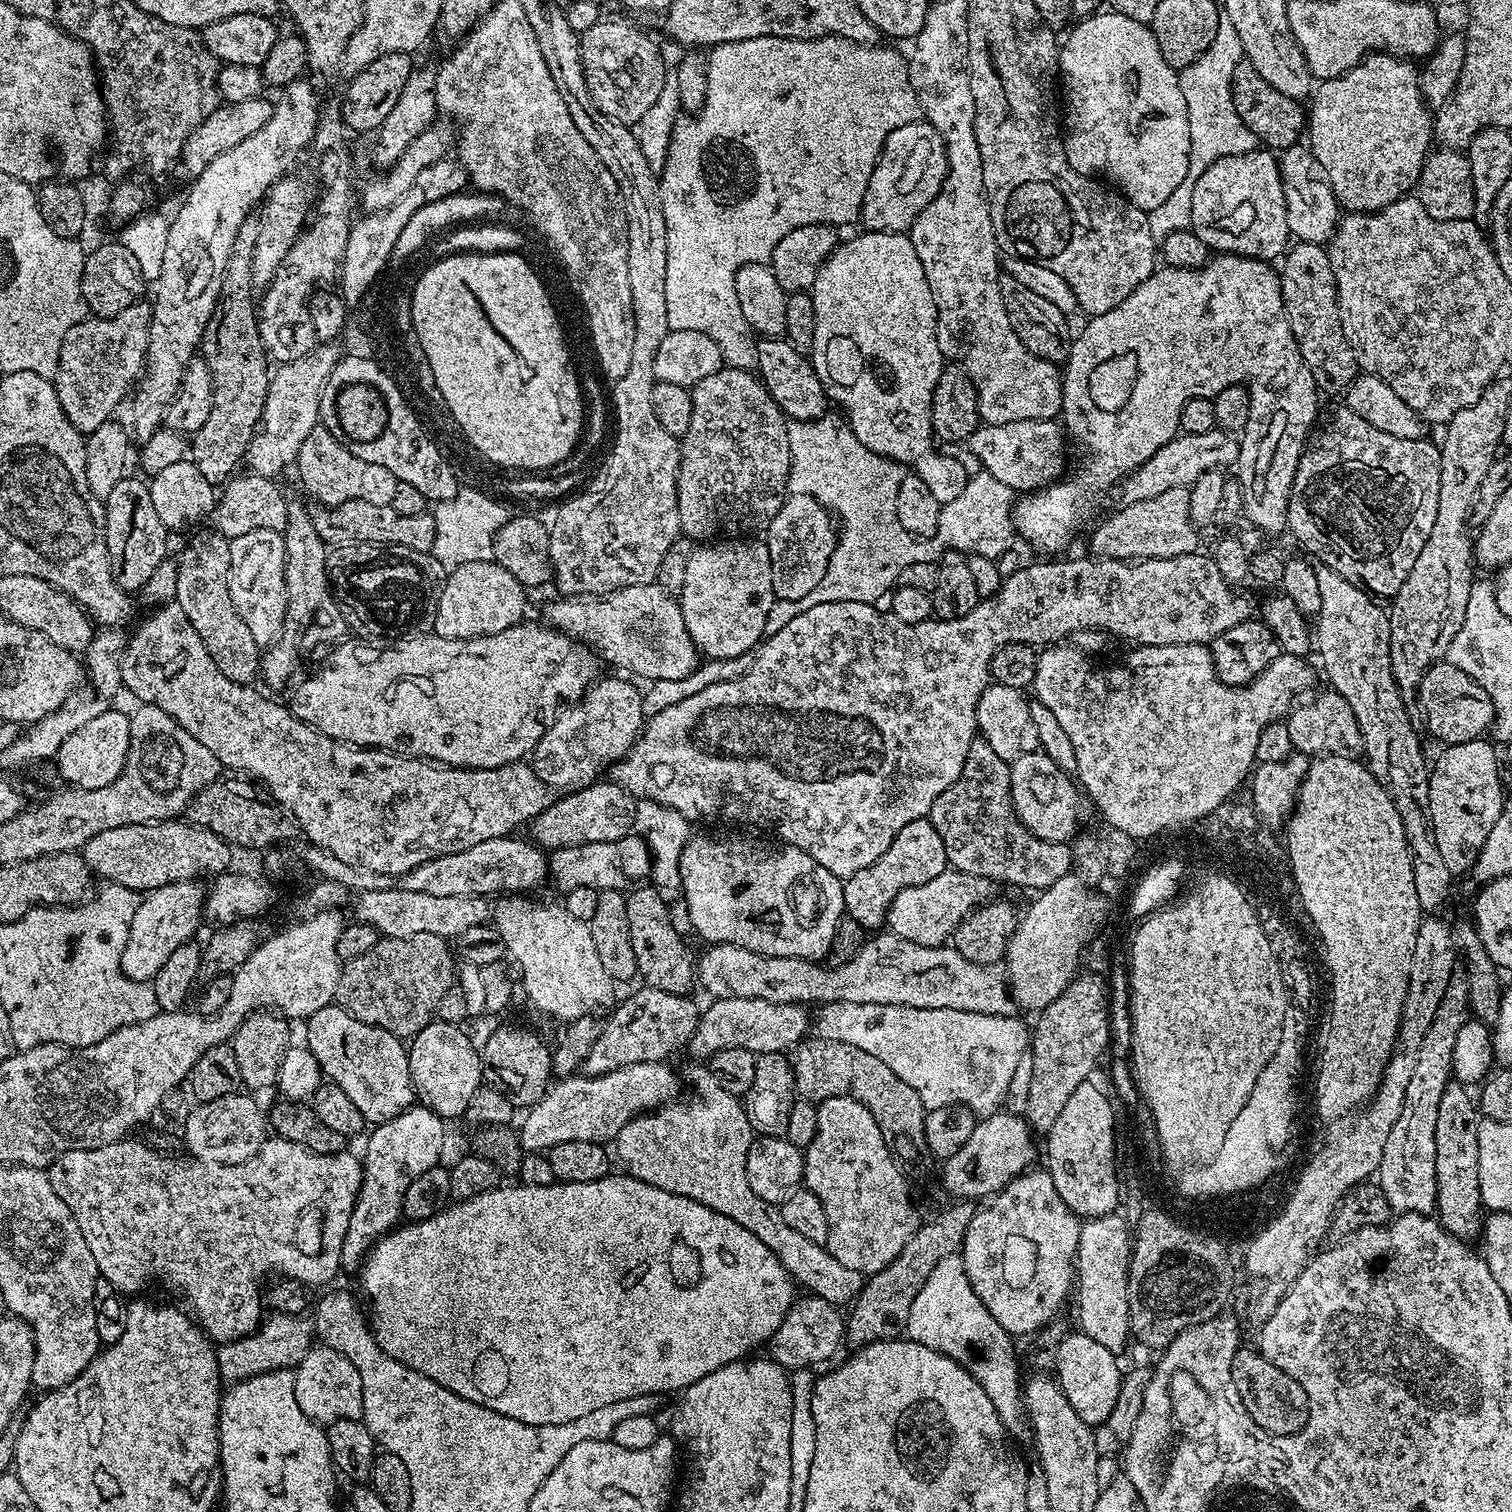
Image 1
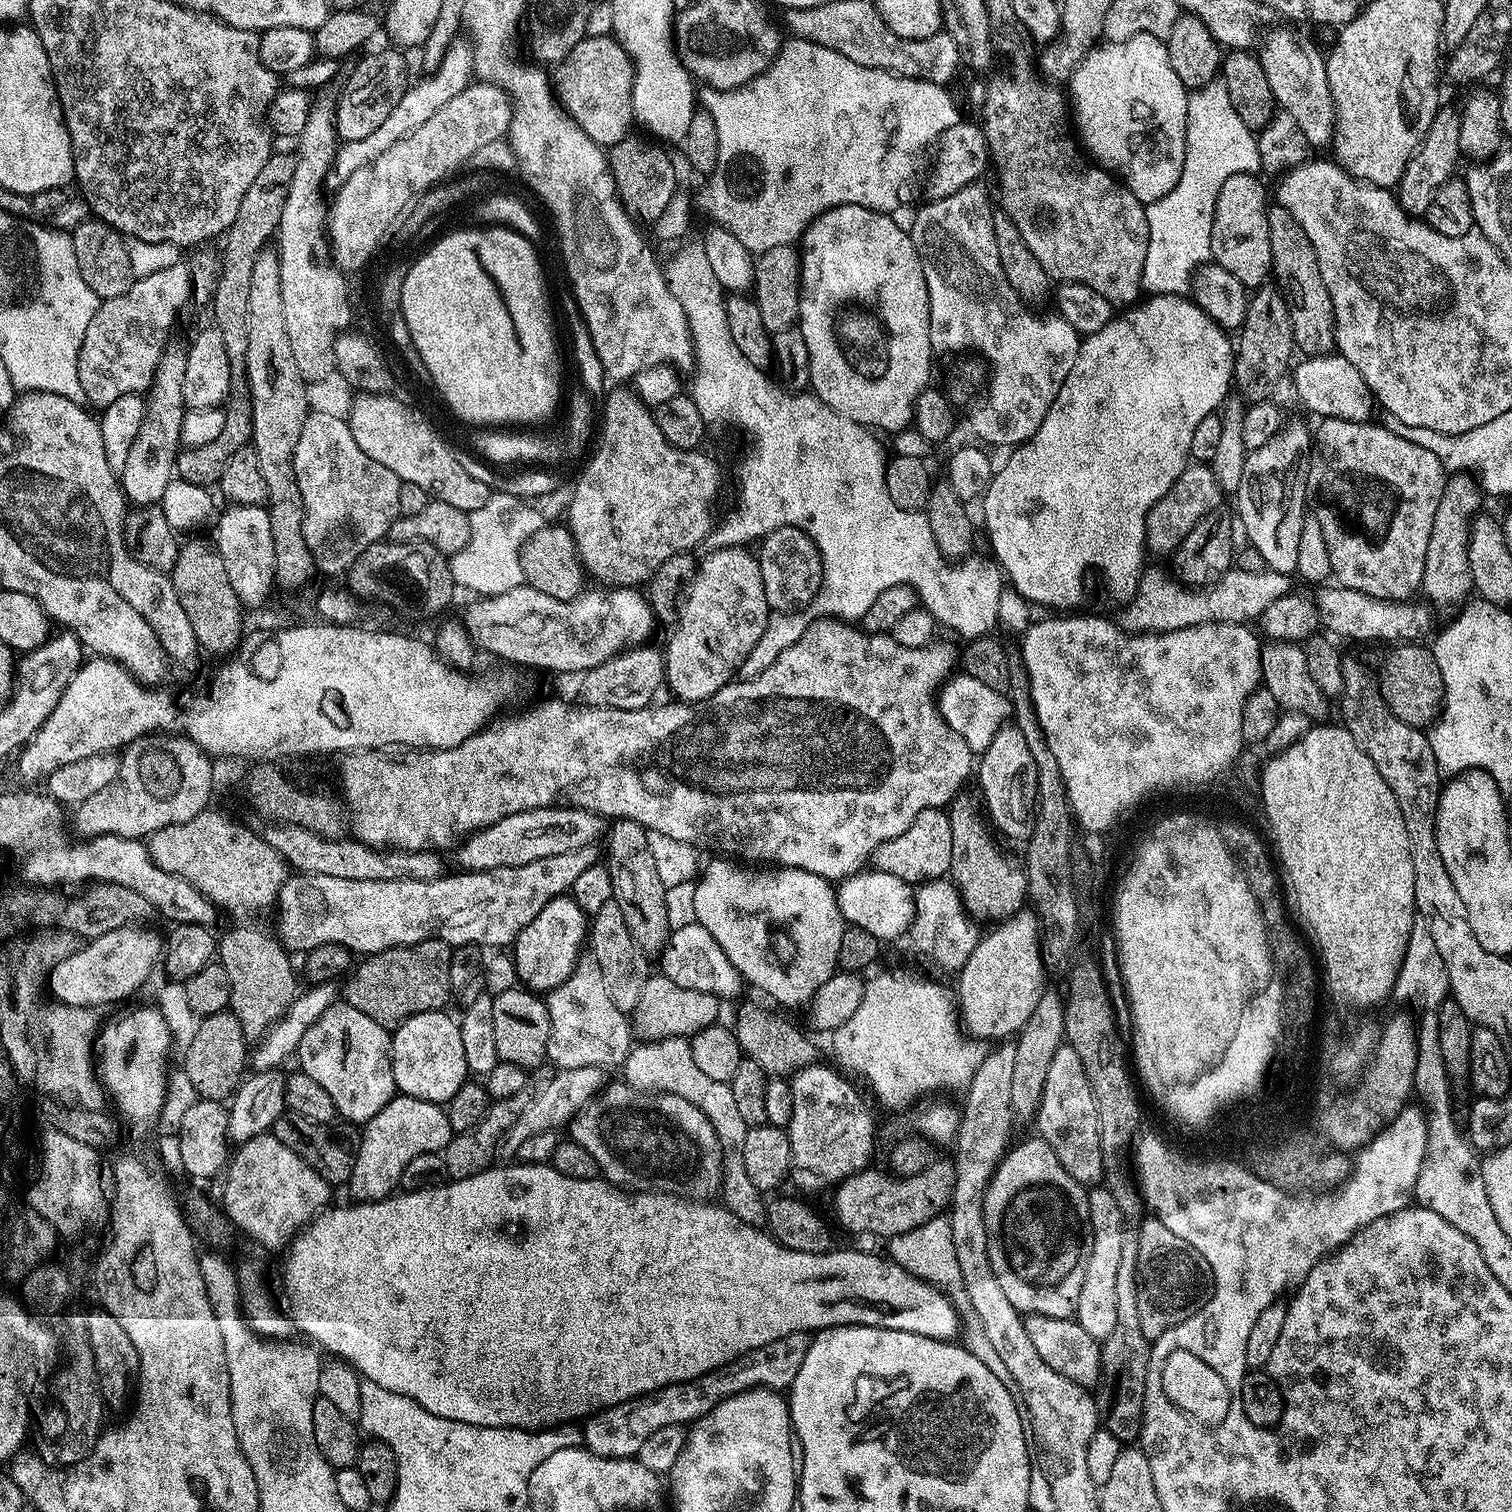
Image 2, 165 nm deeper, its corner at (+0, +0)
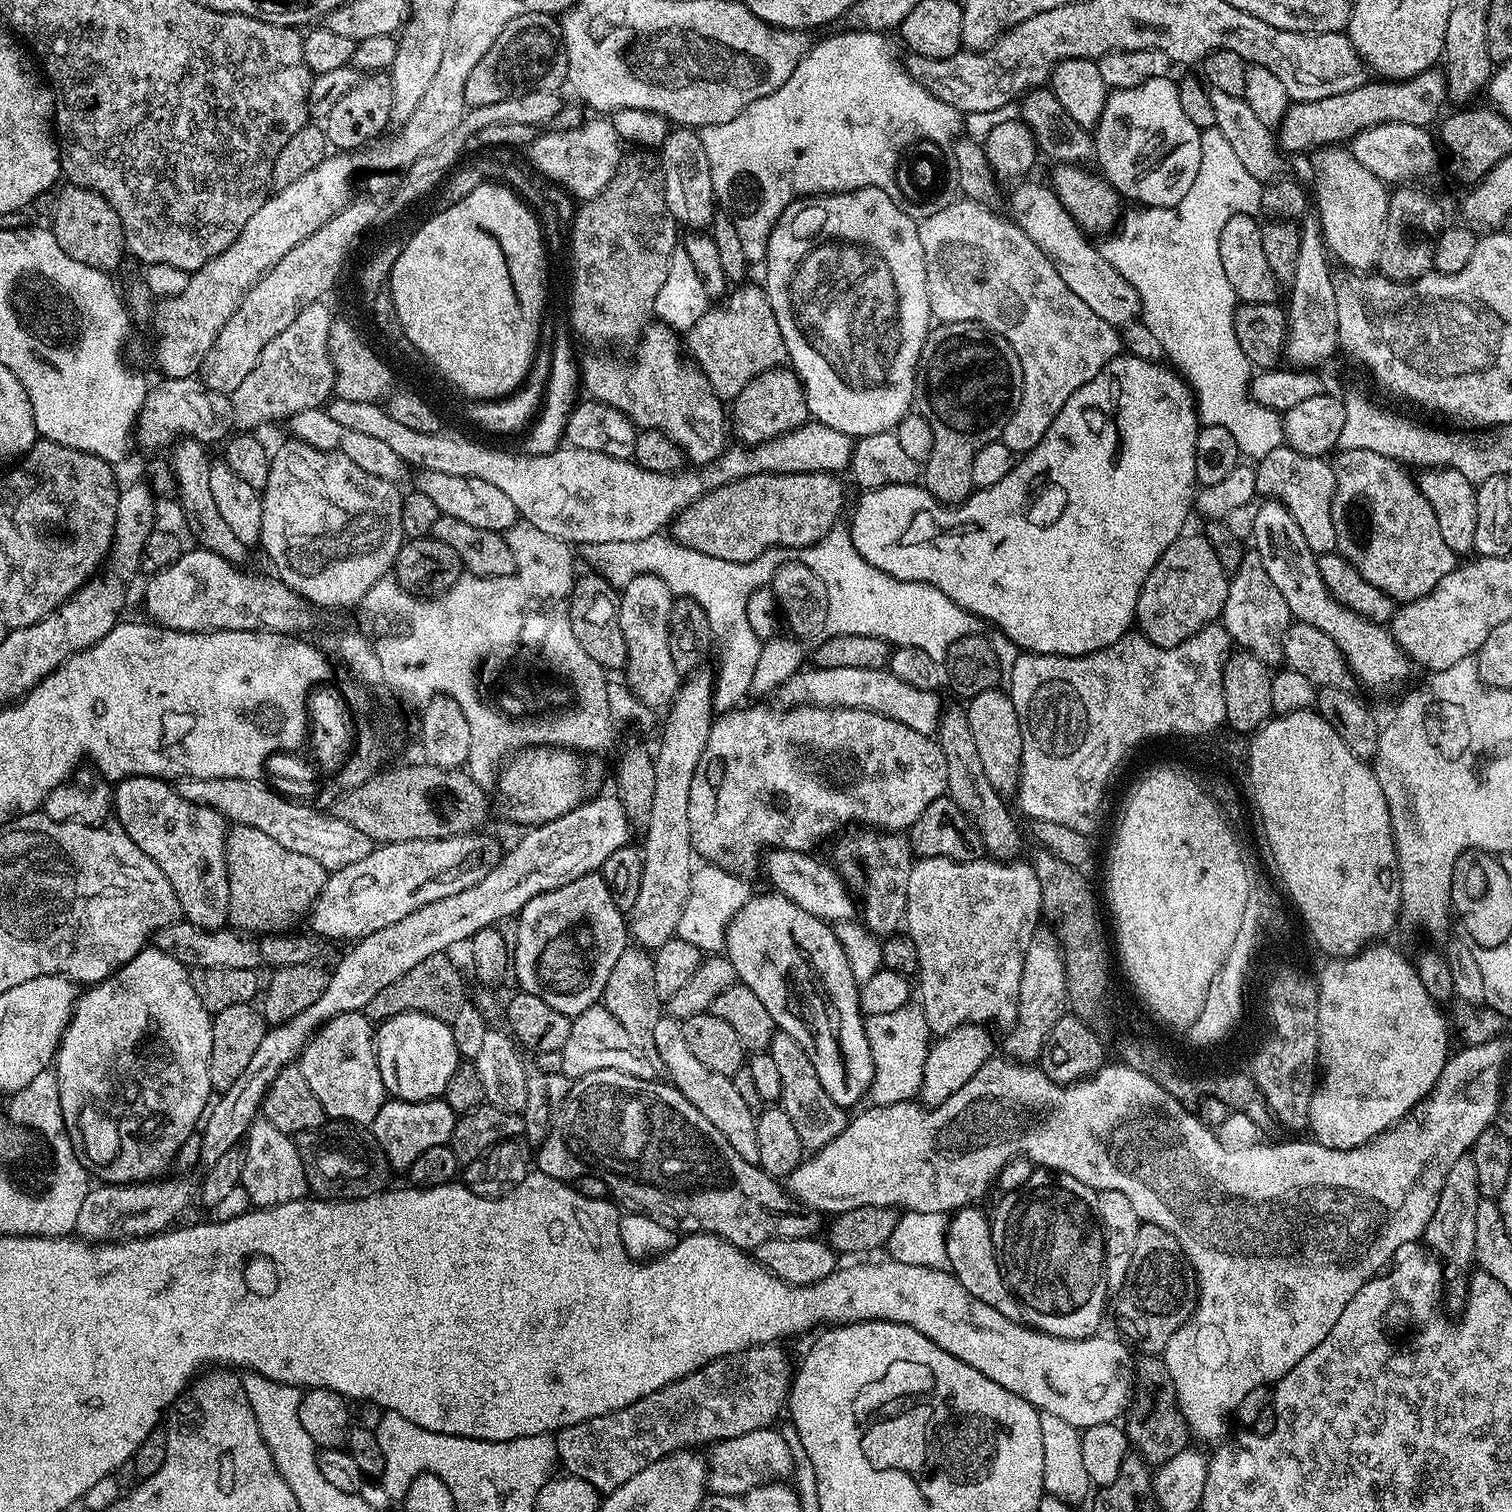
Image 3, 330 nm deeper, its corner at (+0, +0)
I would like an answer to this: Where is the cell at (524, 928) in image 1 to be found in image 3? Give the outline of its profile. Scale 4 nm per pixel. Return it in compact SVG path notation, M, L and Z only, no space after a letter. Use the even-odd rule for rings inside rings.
M591 1004L576 1014L569 1025L569 1034L559 1054L559 1071L569 1080L581 1078L590 1072L602 1069L616 1069L634 1075L643 1073L639 1053L630 1042L630 1036L623 1029L608 1008L602 1004Z

